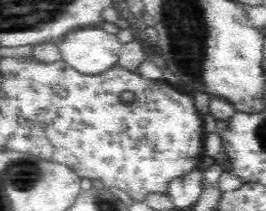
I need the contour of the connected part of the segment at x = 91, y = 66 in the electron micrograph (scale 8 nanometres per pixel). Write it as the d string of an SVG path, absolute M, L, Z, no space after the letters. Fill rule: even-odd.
M96 27L75 30L56 41L62 61L88 76L98 76L114 68L122 45L115 34Z

